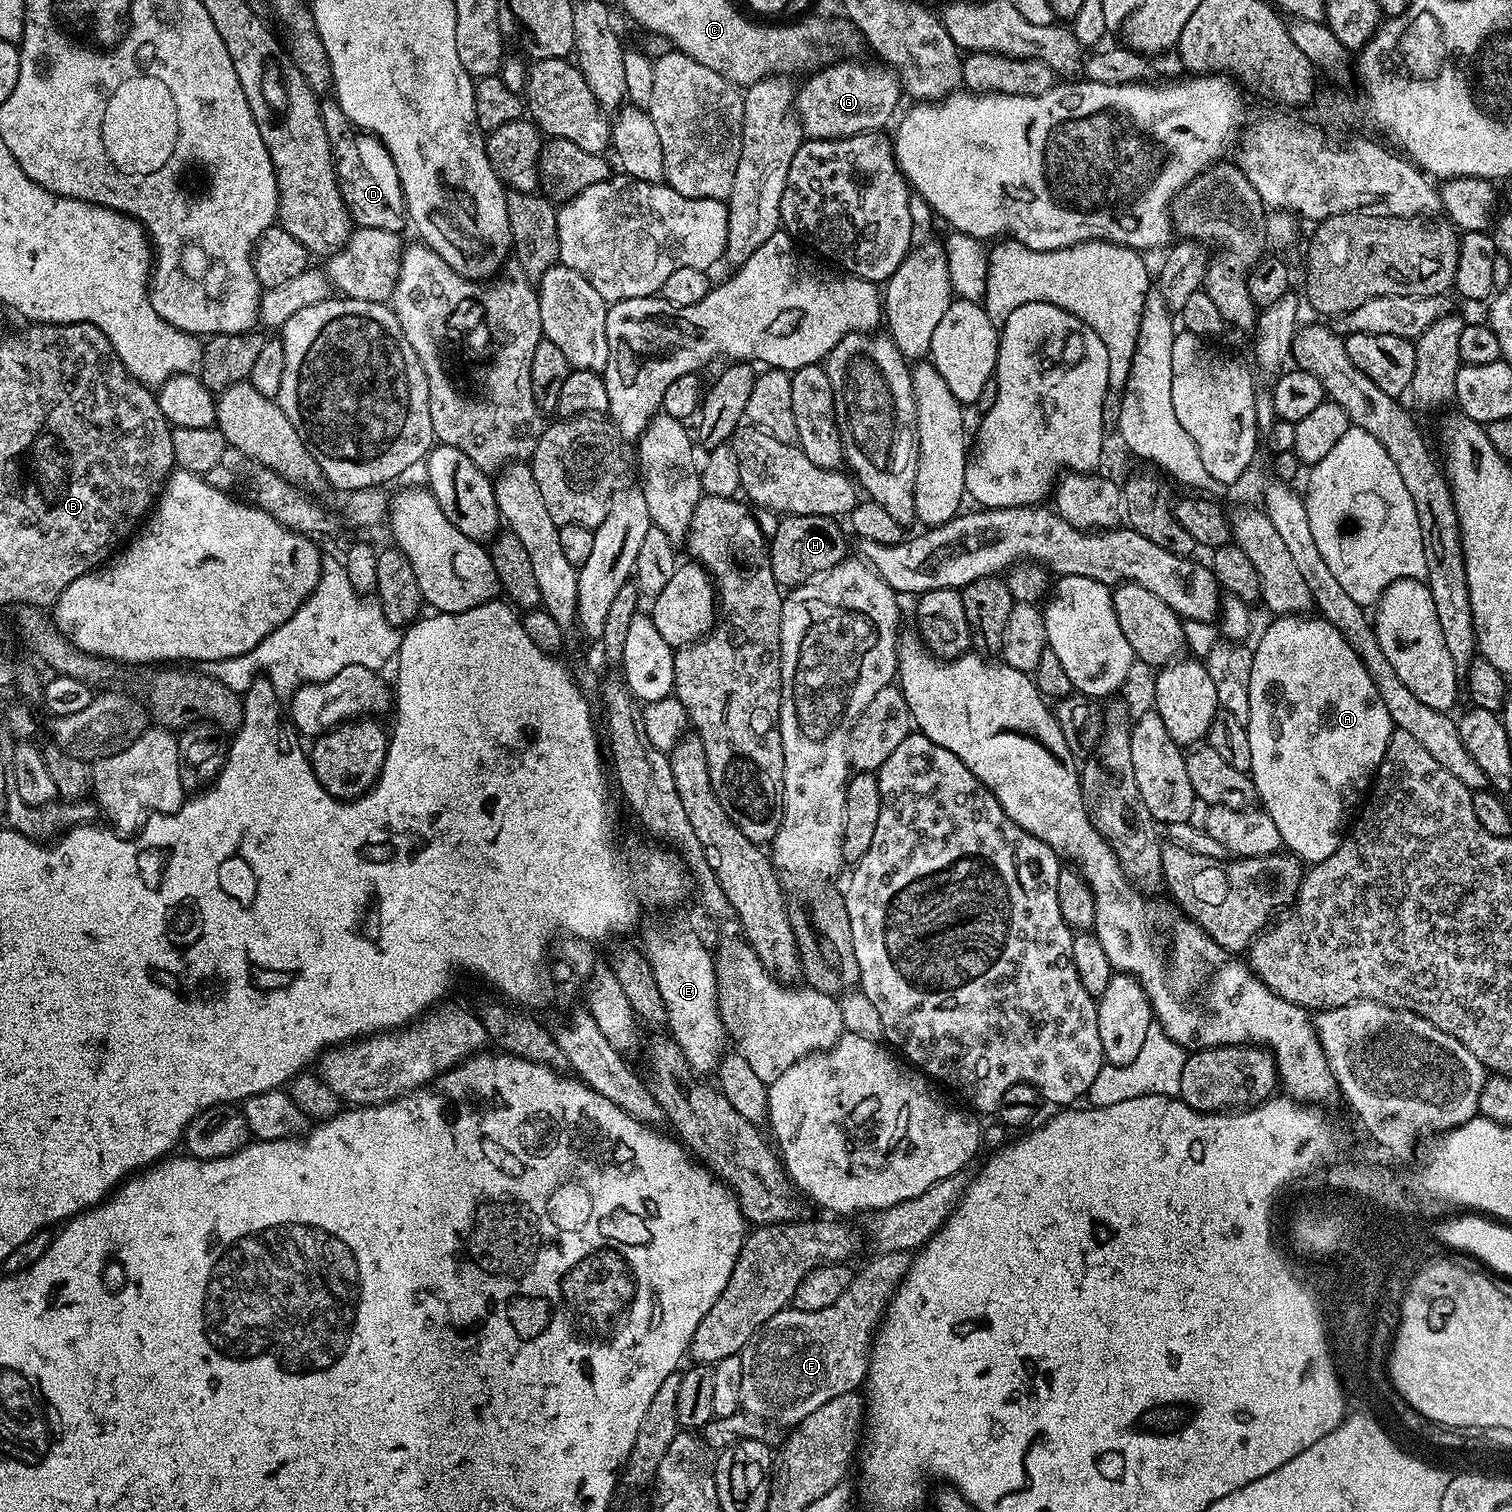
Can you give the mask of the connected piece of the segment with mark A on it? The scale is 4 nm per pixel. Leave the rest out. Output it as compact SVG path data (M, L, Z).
M1312 614L1281 615L1279 618L1273 619L1273 624L1261 634L1260 641L1257 642L1256 648L1254 647L1252 652L1250 710L1246 717L1246 727L1250 738L1250 775L1252 781L1256 783L1256 795L1259 803L1262 805L1263 811L1267 812L1268 817L1274 822L1274 826L1278 826L1278 834L1283 847L1291 855L1309 865L1322 863L1326 858L1330 858L1330 854L1334 854L1338 850L1354 813L1361 807L1366 793L1374 783L1376 773L1380 771L1380 764L1390 746L1394 727L1387 704L1383 702L1382 694L1375 685L1375 678L1367 672L1363 659L1356 652L1354 646L1331 622L1313 616Z

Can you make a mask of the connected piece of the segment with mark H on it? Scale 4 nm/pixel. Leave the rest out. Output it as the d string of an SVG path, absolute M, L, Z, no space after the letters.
M785 515L781 520L784 521L777 526L776 533L770 536L770 543L766 548L772 577L781 589L797 588L799 584L830 570L845 559L844 536L833 517Z

